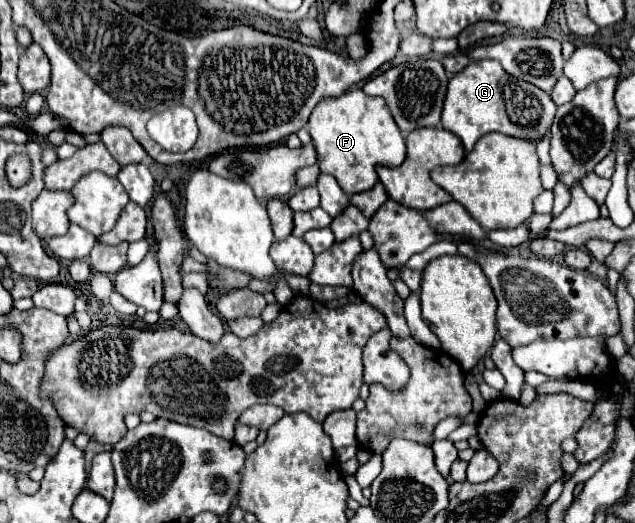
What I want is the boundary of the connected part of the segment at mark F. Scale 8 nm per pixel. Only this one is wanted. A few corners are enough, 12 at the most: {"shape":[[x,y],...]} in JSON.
{"shape":[[361,89],[321,99],[307,129],[349,197],[397,167],[405,141]]}

